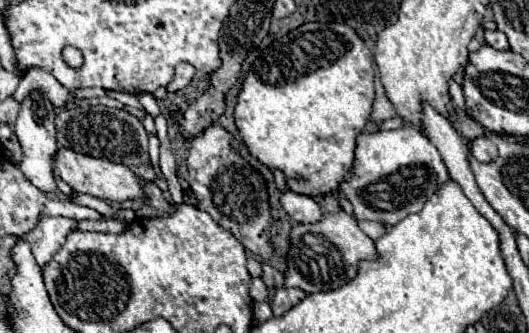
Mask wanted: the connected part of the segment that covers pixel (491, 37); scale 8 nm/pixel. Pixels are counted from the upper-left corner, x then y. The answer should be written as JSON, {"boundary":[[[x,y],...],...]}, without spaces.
{"boundary":[[[494,29],[494,31],[484,31],[484,37],[486,37],[486,43],[490,45],[490,47],[494,47],[494,49],[508,49],[510,45],[508,45],[508,39],[506,39],[506,35],[502,33],[502,31],[498,31],[498,29]]]}

